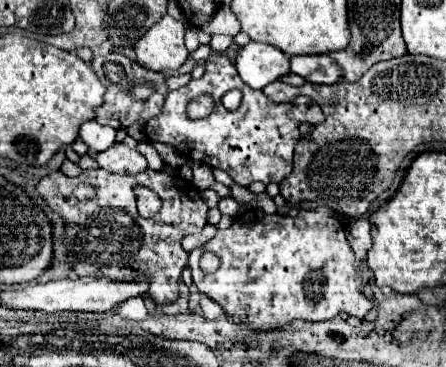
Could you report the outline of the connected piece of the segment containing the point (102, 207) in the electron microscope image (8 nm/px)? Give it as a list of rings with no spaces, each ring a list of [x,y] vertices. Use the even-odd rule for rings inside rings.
[[[57,169],[57,171],[51,171],[49,175],[41,177],[41,181],[35,185],[35,191],[45,199],[45,203],[55,213],[59,213],[63,219],[67,219],[63,245],[67,247],[67,265],[75,275],[107,277],[113,281],[133,281],[133,279],[145,275],[147,283],[149,283],[147,295],[157,305],[171,305],[179,299],[179,277],[181,277],[181,271],[187,265],[187,257],[189,257],[189,253],[181,247],[181,239],[189,233],[199,233],[207,225],[207,211],[209,211],[207,203],[199,195],[199,189],[191,181],[185,181],[179,175],[169,175],[165,171],[153,171],[153,169],[147,169],[139,175],[115,175],[105,169],[97,169],[97,171],[83,171],[77,177],[67,177],[61,169]],[[81,183],[93,185],[95,197],[77,199],[77,195],[73,193],[73,185],[81,185]],[[135,183],[141,183],[141,185],[153,189],[163,199],[163,207],[155,219],[143,219],[137,213],[135,195],[133,195]]]

